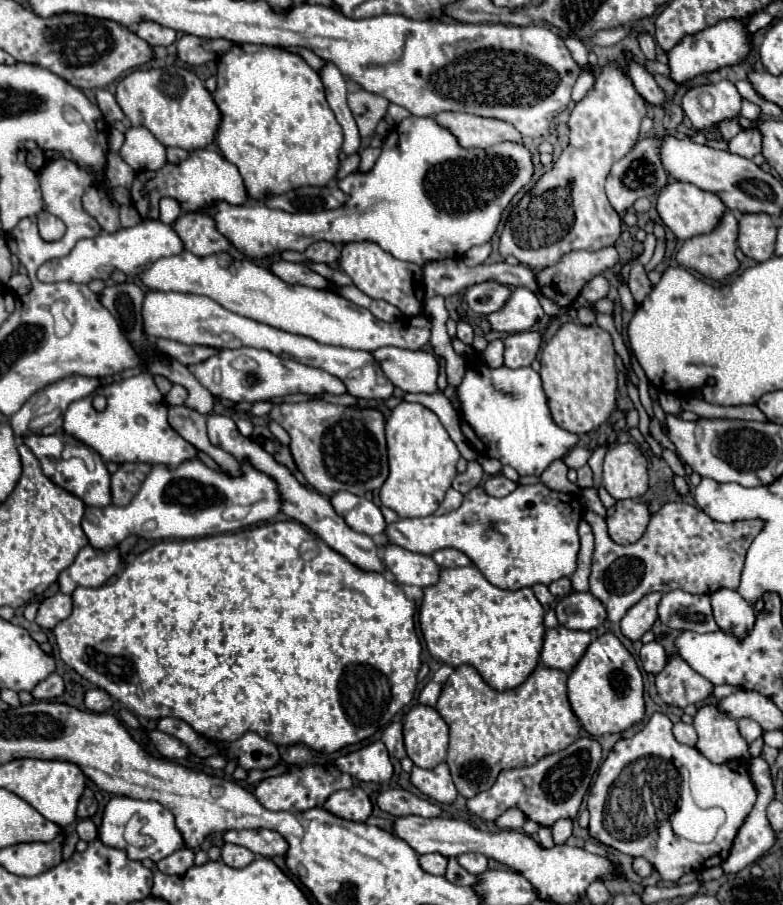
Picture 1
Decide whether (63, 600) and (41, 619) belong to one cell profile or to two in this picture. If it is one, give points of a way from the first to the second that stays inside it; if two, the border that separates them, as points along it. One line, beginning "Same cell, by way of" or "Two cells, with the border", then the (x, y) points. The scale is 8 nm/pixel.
Same cell, by way of (47, 604)

